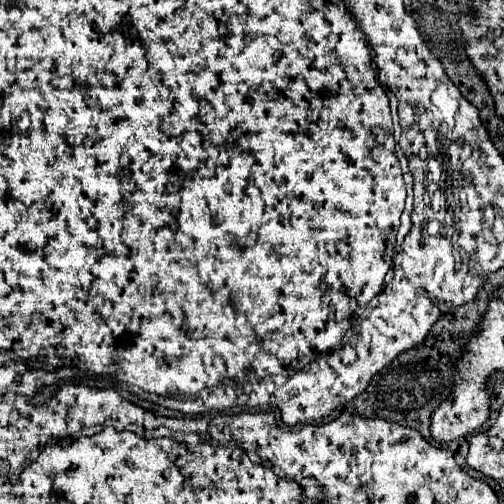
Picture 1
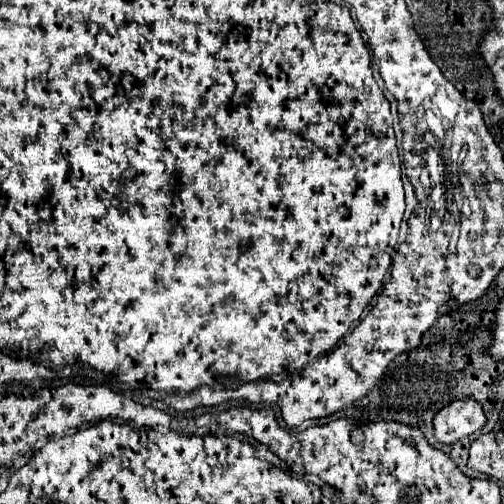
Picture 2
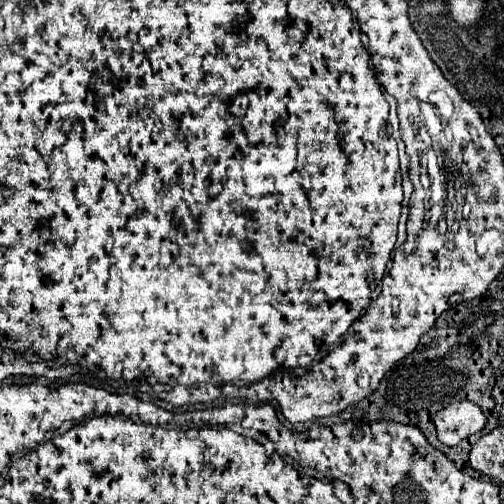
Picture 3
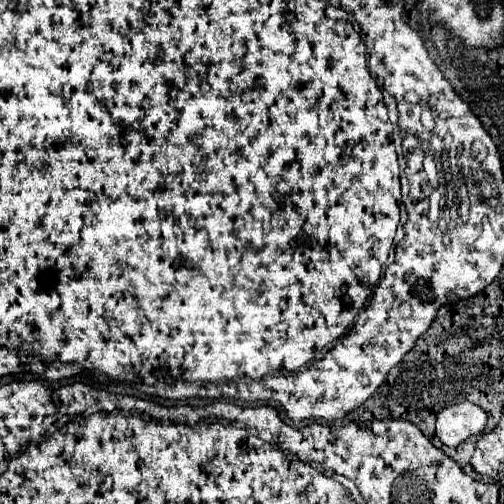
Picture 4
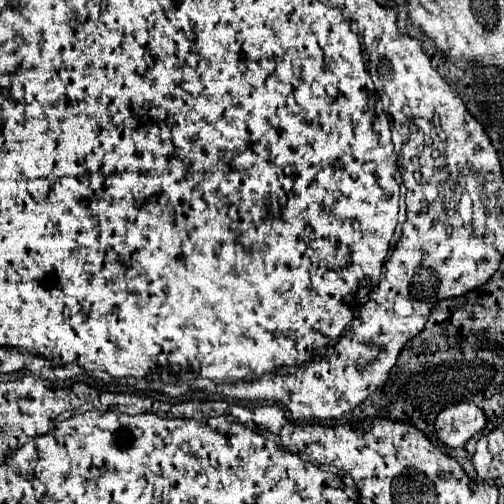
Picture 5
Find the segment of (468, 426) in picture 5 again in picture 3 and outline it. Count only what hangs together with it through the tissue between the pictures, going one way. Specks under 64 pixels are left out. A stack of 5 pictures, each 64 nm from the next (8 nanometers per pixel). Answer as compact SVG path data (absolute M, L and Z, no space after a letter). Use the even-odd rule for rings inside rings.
M458 402L436 414L438 440L446 446L456 446L464 438L480 432L486 426L486 416L480 406L472 402Z

